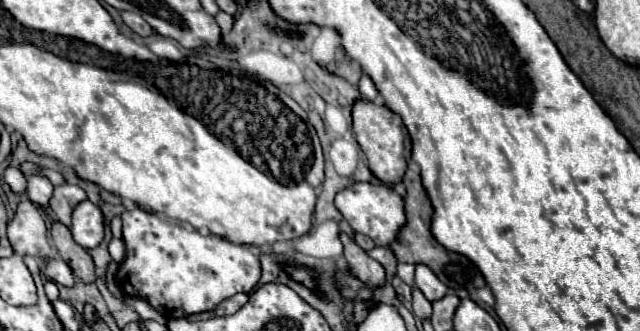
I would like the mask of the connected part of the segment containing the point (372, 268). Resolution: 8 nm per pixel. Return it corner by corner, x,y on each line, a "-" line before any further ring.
341,234
339,236
341,242
343,242
343,256
349,264
349,272
359,278
367,288
377,288
377,286
383,286
385,284
385,270
383,266
373,260
363,248
359,248
351,236
347,234

